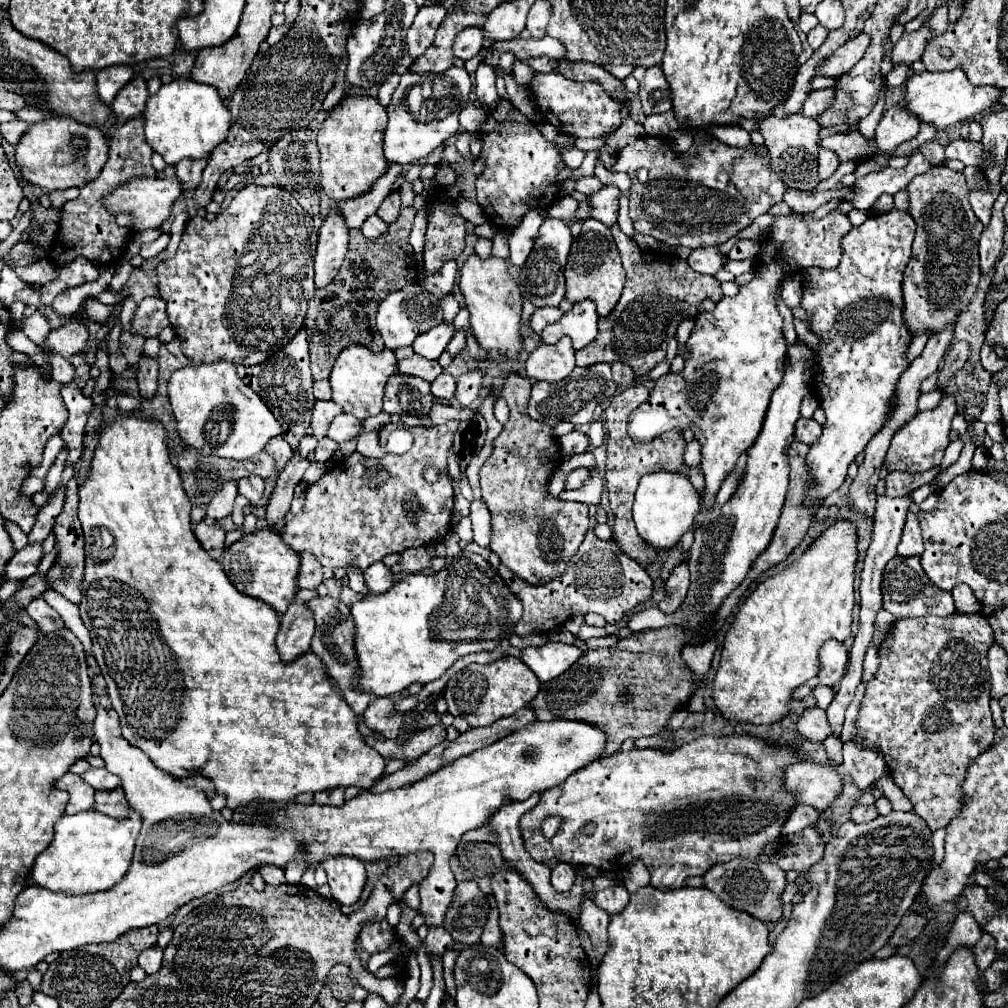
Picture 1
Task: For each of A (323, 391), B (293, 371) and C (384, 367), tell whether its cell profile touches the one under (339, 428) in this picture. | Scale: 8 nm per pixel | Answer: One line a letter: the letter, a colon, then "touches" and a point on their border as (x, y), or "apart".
A: apart
B: apart
C: touches (353, 415)

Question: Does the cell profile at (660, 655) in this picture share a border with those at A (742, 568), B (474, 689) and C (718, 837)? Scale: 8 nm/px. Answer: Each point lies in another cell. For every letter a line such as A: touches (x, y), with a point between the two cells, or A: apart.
A: touches (666, 626)
B: touches (536, 693)
C: touches (610, 754)

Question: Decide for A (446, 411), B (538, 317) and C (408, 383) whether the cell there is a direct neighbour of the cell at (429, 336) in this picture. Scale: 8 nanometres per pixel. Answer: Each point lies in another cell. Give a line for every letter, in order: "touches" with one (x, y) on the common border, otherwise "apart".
A: apart
B: apart
C: apart

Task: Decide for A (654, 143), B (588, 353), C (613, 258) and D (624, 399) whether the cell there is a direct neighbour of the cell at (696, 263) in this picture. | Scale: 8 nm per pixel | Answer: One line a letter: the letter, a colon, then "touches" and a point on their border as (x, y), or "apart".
A: touches (704, 247)
B: touches (697, 270)
C: apart
D: apart

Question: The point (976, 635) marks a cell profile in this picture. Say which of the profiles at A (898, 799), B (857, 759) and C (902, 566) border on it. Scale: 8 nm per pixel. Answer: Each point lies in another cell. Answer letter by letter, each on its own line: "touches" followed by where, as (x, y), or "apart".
A: touches (901, 789)
B: touches (874, 752)
C: touches (926, 615)

